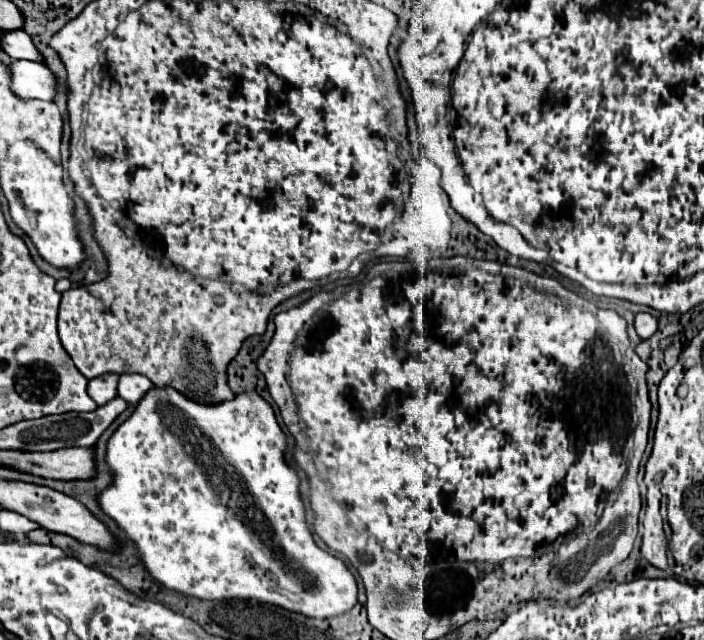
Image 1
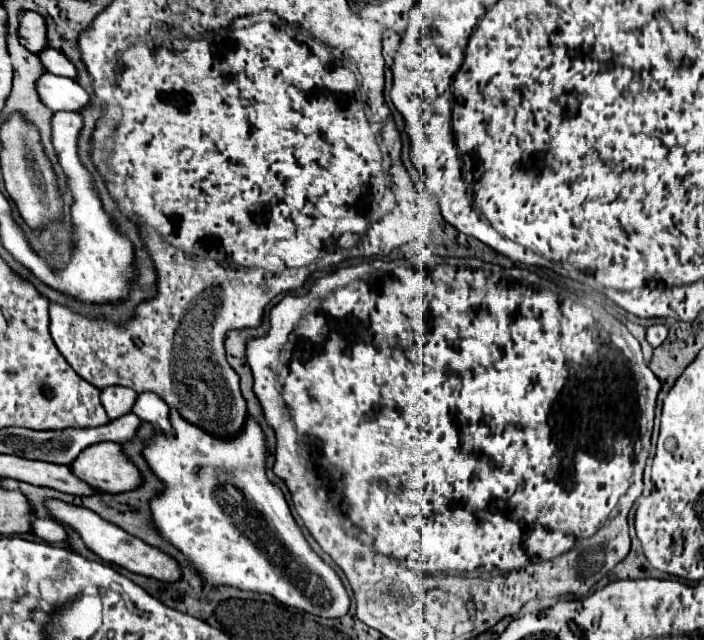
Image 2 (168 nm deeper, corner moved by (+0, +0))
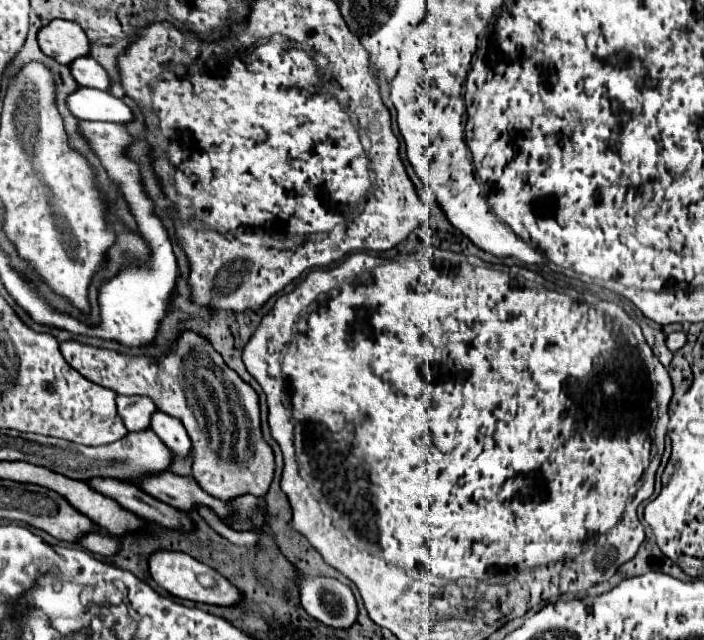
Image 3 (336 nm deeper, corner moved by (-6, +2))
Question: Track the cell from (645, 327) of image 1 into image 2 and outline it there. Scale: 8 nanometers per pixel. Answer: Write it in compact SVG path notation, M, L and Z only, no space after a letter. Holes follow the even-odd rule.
M652 325L648 327L648 333L646 333L646 339L652 347L660 347L668 337L668 331L666 331L666 325Z

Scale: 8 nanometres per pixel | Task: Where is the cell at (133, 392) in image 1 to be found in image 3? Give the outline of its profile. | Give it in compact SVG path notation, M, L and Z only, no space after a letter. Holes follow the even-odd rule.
M158 409L158 411L152 415L150 427L152 427L152 431L164 441L164 445L166 445L172 453L176 453L176 455L180 455L180 457L186 457L186 455L188 455L192 443L190 443L190 437L188 437L184 425L182 425L176 417L172 417L172 415L168 415L168 413L162 413L162 411Z

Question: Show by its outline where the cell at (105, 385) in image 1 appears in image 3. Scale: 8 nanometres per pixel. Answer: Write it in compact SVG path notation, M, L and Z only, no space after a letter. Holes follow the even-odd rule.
M118 395L116 407L118 407L118 415L122 417L128 431L150 427L150 415L156 411L156 405L152 405L150 397Z

